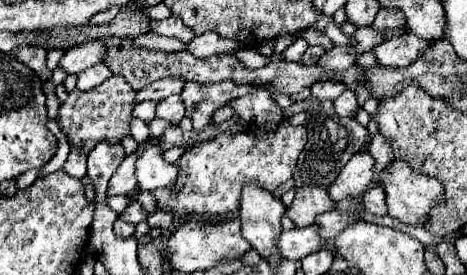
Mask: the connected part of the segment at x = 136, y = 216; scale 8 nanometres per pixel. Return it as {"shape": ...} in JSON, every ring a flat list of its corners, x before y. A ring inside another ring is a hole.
{"shape":[[134,200,134,202,126,208,126,212,120,214,120,218,122,218,122,220,128,220,128,222,132,222,132,224,138,224,138,222,144,222,144,220,146,220,146,210,140,206,140,202]]}

